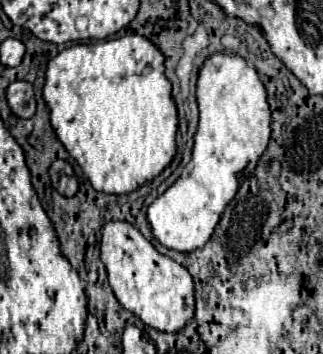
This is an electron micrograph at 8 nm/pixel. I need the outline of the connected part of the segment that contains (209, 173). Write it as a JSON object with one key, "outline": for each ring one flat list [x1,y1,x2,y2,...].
{"outline":[[236,54,210,56,198,74,196,98,200,106,200,124,198,124,194,150,192,150,194,170,190,172,190,176,176,180,162,196,158,196,148,206,148,222,150,222,154,238,162,246,178,250,178,252,192,252,208,242,220,216,224,214,224,208,236,196,238,176,252,174,252,170,256,168,256,162,260,160,260,154,264,154,270,142,270,132,272,132,270,128,272,112,266,100,264,84,260,82,258,72,242,56,236,56]]}

